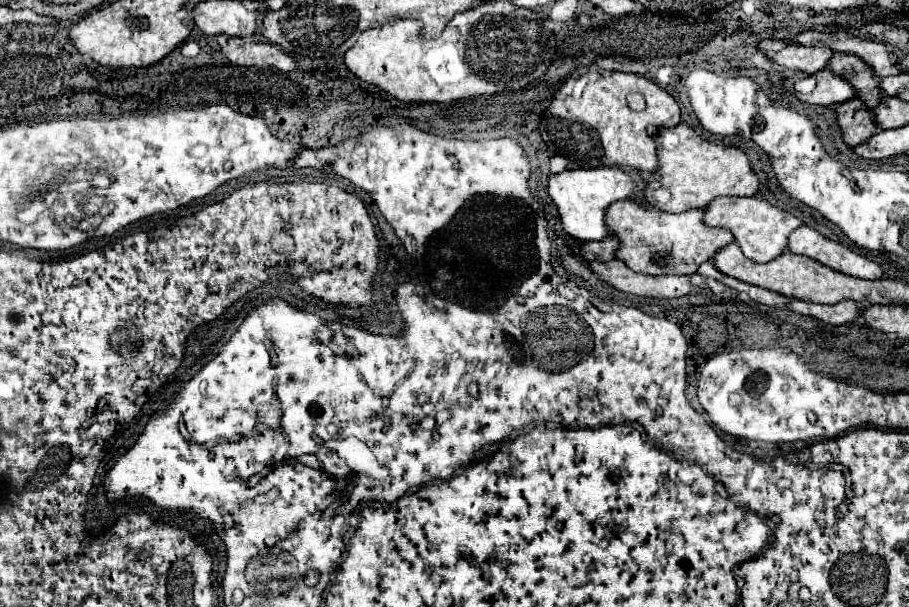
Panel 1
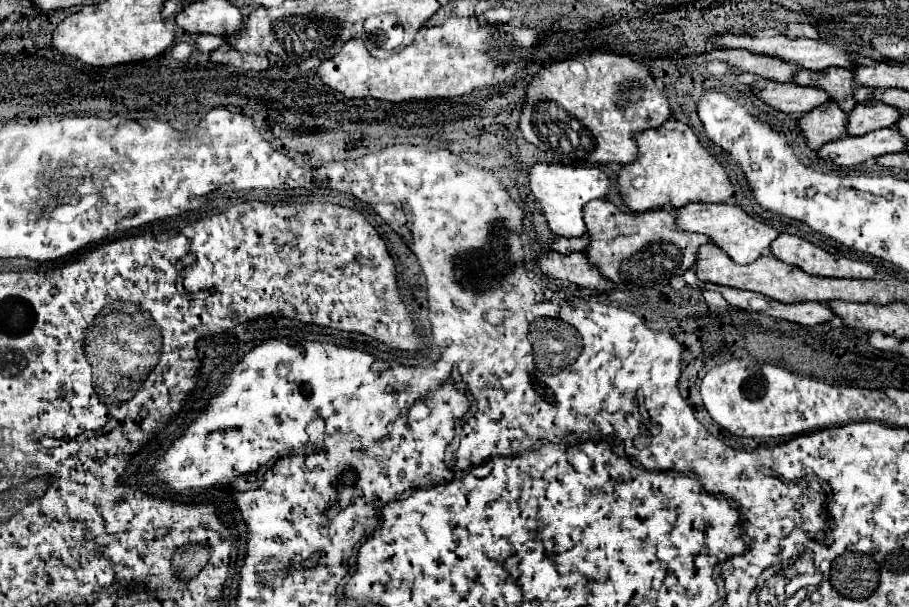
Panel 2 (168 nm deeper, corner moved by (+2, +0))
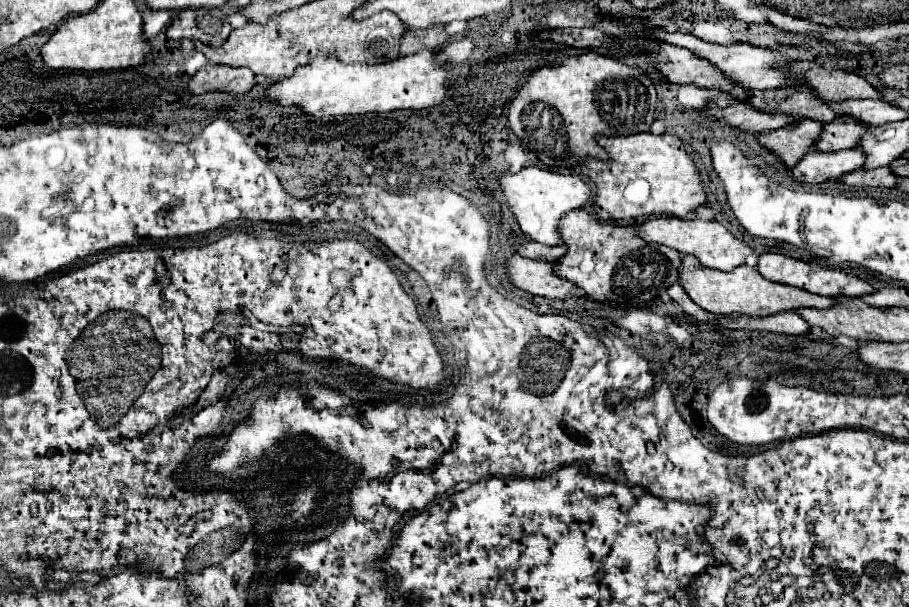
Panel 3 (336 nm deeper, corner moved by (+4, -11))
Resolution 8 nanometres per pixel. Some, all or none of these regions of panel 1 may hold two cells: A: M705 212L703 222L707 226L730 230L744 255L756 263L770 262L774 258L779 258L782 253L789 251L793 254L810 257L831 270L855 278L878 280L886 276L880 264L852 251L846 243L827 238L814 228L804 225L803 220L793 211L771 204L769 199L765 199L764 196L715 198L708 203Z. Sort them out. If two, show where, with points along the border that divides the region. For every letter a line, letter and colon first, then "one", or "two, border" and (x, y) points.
A: two, border (803, 225), (800, 225), (788, 237), (789, 250)

